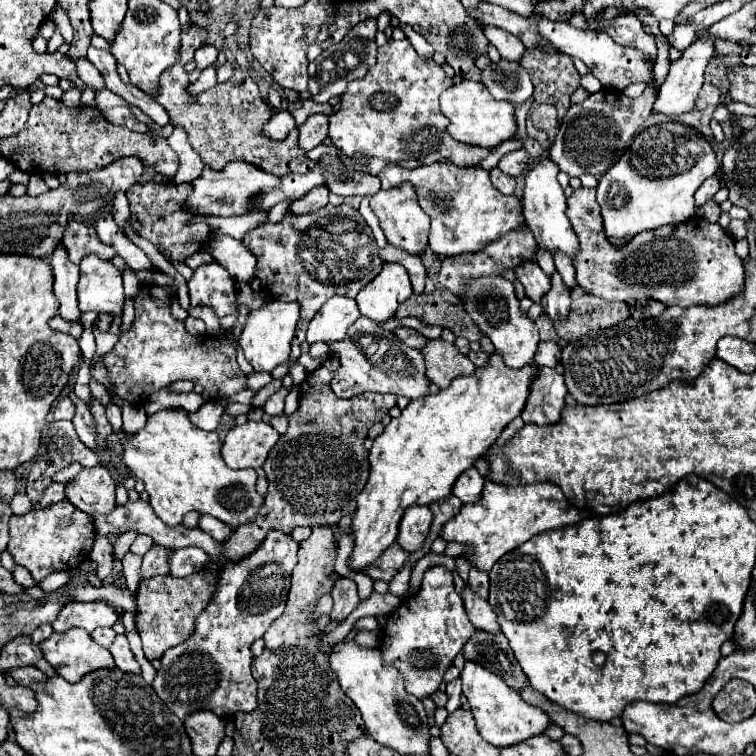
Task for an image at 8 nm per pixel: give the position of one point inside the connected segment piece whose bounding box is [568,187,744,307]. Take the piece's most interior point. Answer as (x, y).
(694, 263)

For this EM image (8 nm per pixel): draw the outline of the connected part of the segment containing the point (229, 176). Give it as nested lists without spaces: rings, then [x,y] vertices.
[[[232,161],[228,163],[222,171],[212,171],[204,169],[198,179],[192,181],[194,193],[188,197],[188,211],[196,215],[220,215],[220,217],[230,217],[230,215],[244,215],[250,211],[252,205],[256,205],[256,197],[268,189],[268,187],[278,187],[282,181],[280,177],[266,173],[254,163],[246,161]]]

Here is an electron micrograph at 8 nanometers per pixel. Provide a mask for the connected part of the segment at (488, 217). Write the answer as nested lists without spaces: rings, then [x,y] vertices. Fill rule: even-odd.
[[[388,163],[380,171],[382,189],[394,189],[404,181],[412,183],[418,195],[418,205],[430,215],[430,249],[440,257],[456,257],[462,253],[478,253],[486,245],[498,241],[502,235],[526,229],[526,221],[522,215],[522,199],[516,195],[500,193],[490,177],[488,171],[482,167],[460,169],[448,163],[436,165],[422,165],[416,169],[406,169],[396,163]]]

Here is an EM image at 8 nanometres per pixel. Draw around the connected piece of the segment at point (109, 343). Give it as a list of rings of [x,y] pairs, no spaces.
[[[114,317],[112,327],[110,327],[110,331],[106,331],[106,333],[99,331],[95,323],[92,326],[92,330],[95,330],[95,334],[98,335],[96,335],[96,353],[94,353],[94,359],[92,359],[90,364],[90,372],[93,370],[96,359],[102,357],[102,355],[106,355],[106,353],[116,345],[116,341],[118,341],[118,337],[120,337],[120,317]]]

